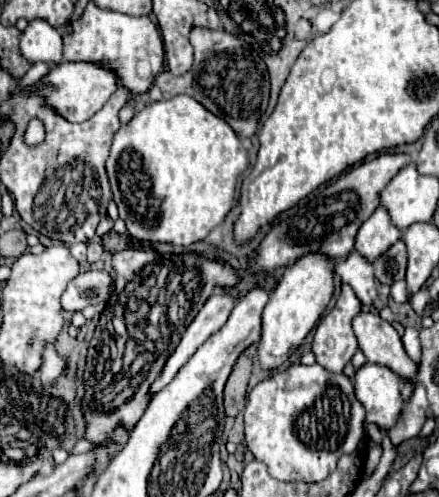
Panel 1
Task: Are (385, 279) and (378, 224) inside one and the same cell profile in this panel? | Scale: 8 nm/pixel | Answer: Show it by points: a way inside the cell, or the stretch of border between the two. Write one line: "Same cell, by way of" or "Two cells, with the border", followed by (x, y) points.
Two cells, with the border (373, 264), (376, 259), (386, 254), (386, 251), (394, 243), (403, 238)

